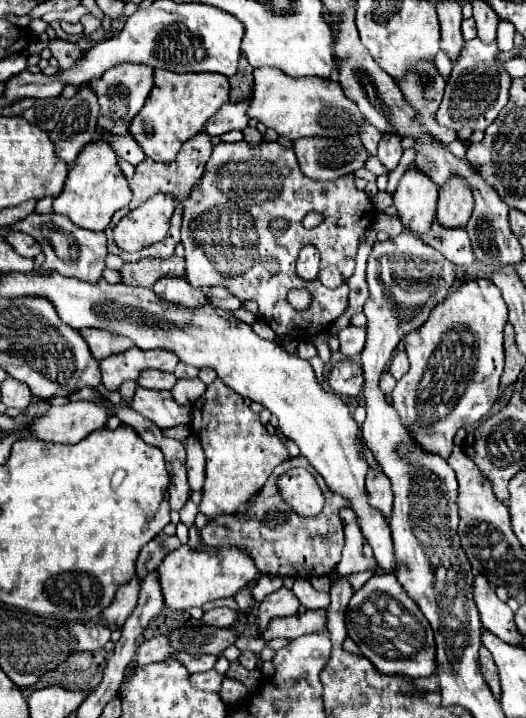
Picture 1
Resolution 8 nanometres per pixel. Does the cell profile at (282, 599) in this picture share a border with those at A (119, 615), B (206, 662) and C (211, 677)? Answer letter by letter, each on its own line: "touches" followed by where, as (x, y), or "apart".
A: apart
B: apart
C: apart

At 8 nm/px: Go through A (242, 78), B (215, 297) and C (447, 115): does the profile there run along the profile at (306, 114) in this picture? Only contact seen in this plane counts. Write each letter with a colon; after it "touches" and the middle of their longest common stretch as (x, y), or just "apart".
A: touches (252, 81)
B: apart
C: apart

